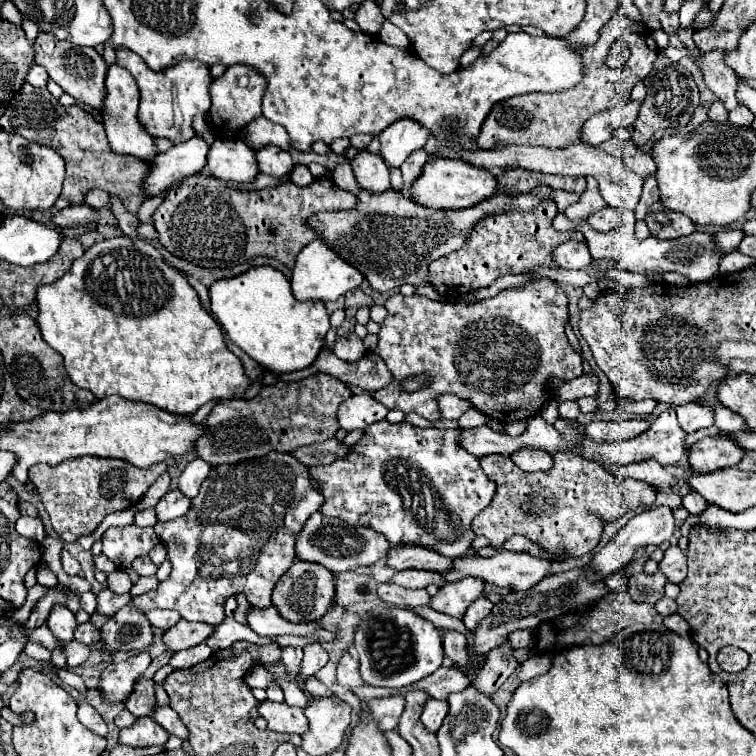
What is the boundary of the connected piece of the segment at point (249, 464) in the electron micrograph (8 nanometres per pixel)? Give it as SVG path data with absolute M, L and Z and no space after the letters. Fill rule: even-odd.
M272 451L260 459L248 459L234 465L218 465L212 469L212 475L202 483L200 493L192 499L192 507L186 515L156 523L156 535L166 541L166 557L172 563L172 573L162 581L156 591L132 597L132 605L150 613L152 609L176 609L186 621L200 621L208 625L218 625L224 621L224 603L236 593L244 593L252 607L270 607L270 595L276 581L296 559L296 535L300 527L310 519L312 513L324 503L316 483L308 475L308 465L300 463L292 453ZM212 557L220 559L220 565L212 565ZM228 563L240 563L236 575L228 575Z

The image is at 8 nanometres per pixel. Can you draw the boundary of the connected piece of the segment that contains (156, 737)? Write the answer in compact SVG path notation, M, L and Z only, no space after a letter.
M140 717L128 729L120 729L120 745L130 747L150 747L150 745L166 745L168 731L164 731L154 719Z

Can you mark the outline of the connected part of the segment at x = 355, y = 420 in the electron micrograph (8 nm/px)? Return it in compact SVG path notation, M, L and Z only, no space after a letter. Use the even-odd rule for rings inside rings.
M364 393L364 395L352 395L350 399L346 399L338 409L338 419L342 429L354 431L354 429L366 429L372 423L382 421L386 413L388 409L380 405L380 401Z

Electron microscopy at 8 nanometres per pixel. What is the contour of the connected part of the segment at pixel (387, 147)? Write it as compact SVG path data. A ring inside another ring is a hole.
M396 119L390 127L380 133L380 157L386 161L388 167L400 167L404 159L426 145L432 137L428 127L422 127L414 119Z

